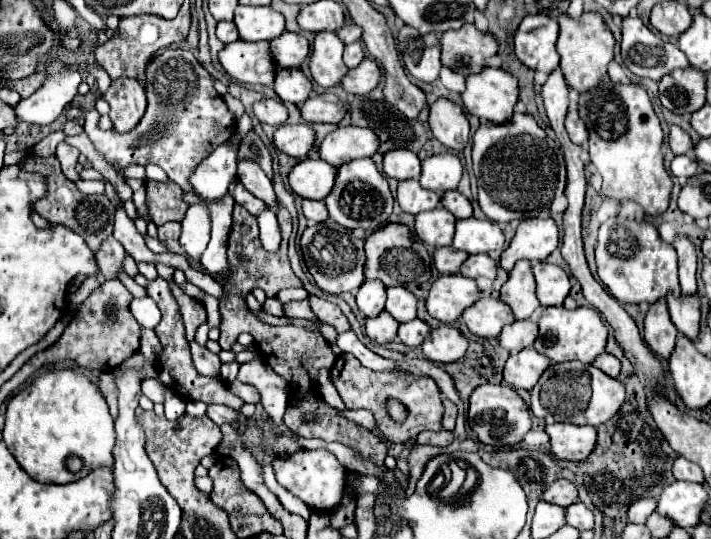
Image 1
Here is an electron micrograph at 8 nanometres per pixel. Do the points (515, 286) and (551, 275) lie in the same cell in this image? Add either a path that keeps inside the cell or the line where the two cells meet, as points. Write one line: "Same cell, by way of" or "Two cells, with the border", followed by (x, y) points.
Two cells, with the border (531, 263), (534, 279), (536, 282), (536, 295), (539, 299), (539, 302), (541, 303), (541, 306)

